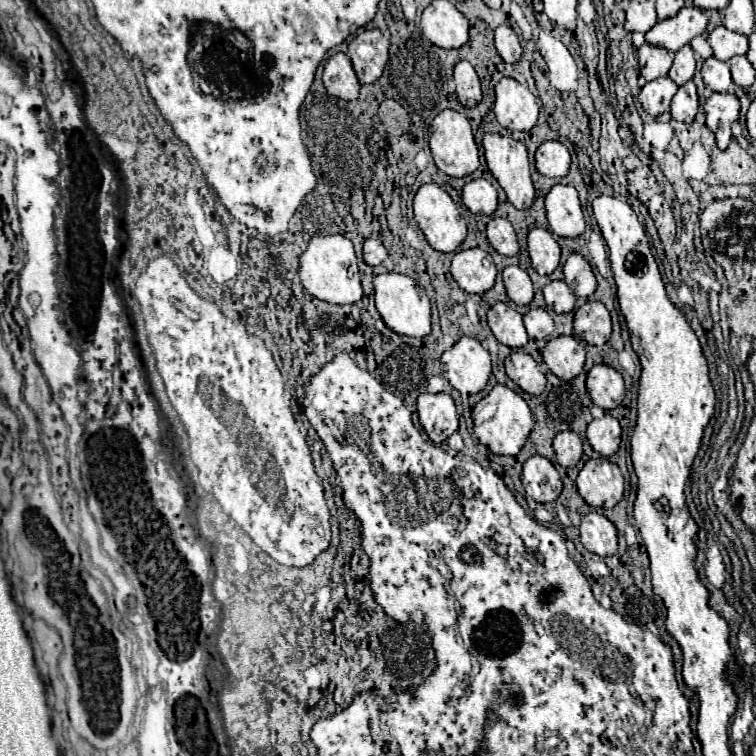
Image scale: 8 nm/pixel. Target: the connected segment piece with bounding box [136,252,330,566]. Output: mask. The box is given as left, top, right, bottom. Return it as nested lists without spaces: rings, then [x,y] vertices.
[[[162,254],[154,260],[150,260],[144,268],[144,272],[140,274],[140,278],[136,280],[136,298],[140,302],[140,308],[142,308],[142,316],[144,316],[144,322],[146,322],[146,332],[148,332],[148,342],[150,342],[150,348],[154,352],[154,358],[156,358],[156,368],[164,380],[164,386],[166,386],[166,394],[170,398],[170,404],[174,406],[174,410],[178,412],[178,418],[180,422],[184,424],[186,428],[186,434],[188,434],[188,442],[190,442],[190,456],[192,456],[192,462],[196,464],[196,468],[200,472],[204,472],[210,480],[212,480],[212,494],[214,498],[220,502],[222,510],[266,552],[270,554],[276,562],[284,564],[284,566],[308,566],[320,552],[324,552],[330,544],[330,512],[328,512],[328,506],[326,506],[326,500],[324,500],[324,488],[322,488],[322,482],[318,478],[318,474],[314,472],[314,464],[312,464],[312,456],[310,456],[310,448],[306,444],[306,438],[302,436],[300,428],[296,426],[296,420],[294,420],[294,414],[288,406],[288,402],[284,400],[284,380],[280,376],[280,370],[272,358],[272,352],[266,348],[264,340],[258,338],[256,334],[250,334],[246,330],[244,324],[238,324],[234,320],[230,320],[228,316],[222,314],[220,306],[216,302],[210,302],[210,300],[204,300],[200,298],[192,288],[190,284],[186,282],[186,278],[178,272],[178,264],[174,262],[172,254]]]

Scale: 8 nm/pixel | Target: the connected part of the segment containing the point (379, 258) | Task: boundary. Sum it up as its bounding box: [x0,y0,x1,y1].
[362,240,388,266]

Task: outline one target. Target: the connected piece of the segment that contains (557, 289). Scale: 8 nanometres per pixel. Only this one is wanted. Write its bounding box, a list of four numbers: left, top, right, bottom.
[542,280,576,314]

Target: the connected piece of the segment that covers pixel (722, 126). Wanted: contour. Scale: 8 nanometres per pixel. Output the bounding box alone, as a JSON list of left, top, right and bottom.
[704,92,740,150]

